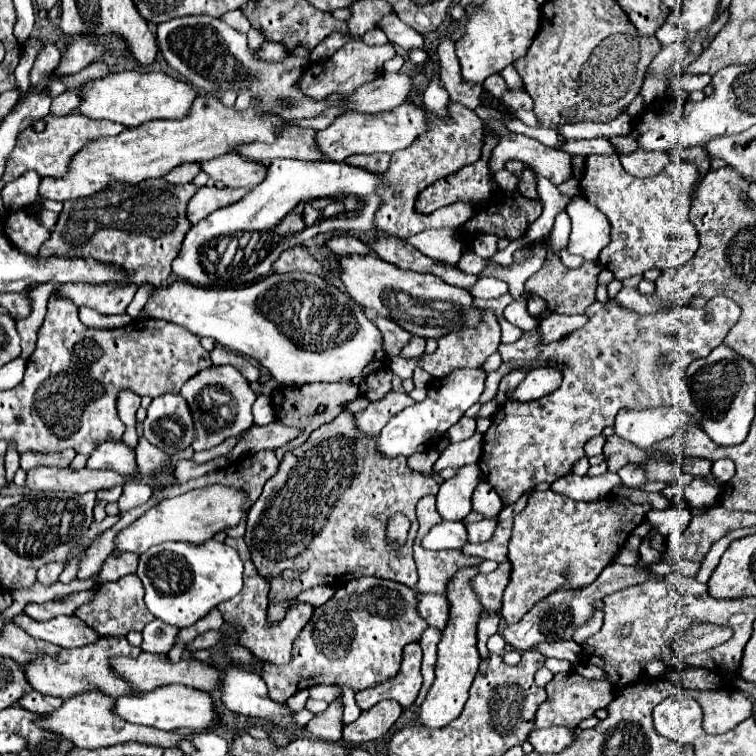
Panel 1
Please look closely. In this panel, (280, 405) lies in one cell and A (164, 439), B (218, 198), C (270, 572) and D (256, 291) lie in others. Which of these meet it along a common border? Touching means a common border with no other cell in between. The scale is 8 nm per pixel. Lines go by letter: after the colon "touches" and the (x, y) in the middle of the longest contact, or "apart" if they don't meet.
A: apart
B: apart
C: touches (311, 433)
D: touches (319, 381)

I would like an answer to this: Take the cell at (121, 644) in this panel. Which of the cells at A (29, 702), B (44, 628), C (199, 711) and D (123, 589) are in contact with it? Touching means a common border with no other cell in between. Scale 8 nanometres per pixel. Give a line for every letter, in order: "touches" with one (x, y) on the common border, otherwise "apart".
A: touches (47, 694)
B: touches (82, 646)
C: touches (124, 695)
D: touches (112, 635)

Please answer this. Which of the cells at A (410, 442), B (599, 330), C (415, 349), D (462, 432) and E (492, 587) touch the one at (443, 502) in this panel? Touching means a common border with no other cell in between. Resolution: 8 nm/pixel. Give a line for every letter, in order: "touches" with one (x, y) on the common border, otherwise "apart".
A: apart
B: touches (480, 470)
C: apart
D: apart
E: apart

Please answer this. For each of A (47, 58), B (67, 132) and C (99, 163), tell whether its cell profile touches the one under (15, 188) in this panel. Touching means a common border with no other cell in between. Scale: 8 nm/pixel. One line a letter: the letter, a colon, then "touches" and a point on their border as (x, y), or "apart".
A: apart
B: touches (24, 173)
C: touches (38, 189)

